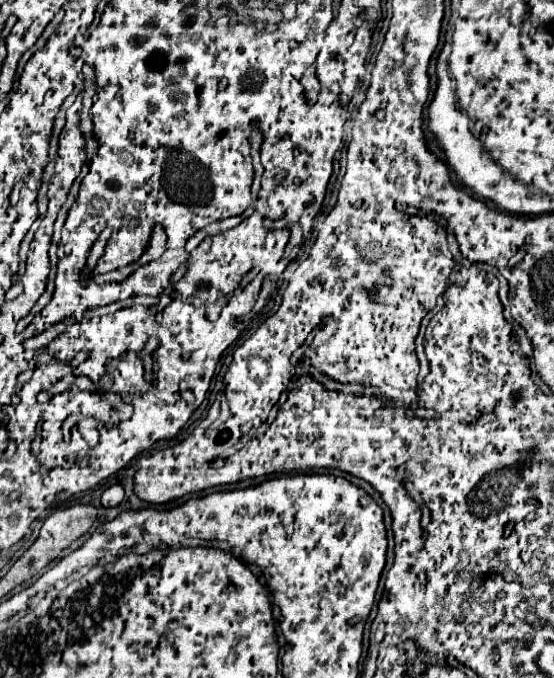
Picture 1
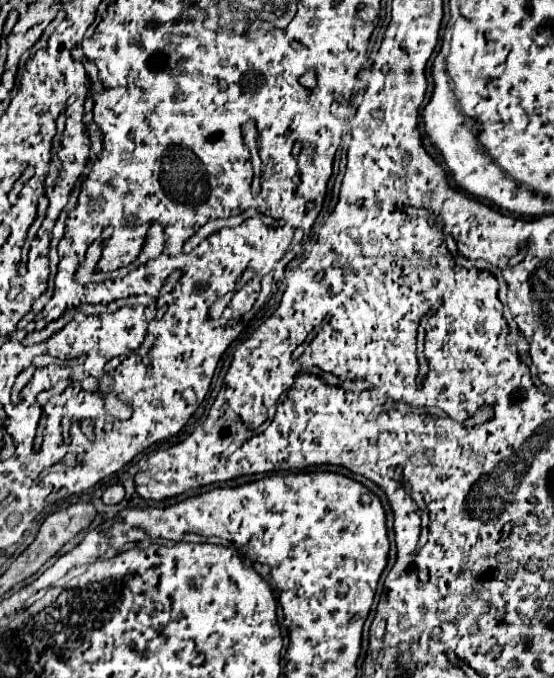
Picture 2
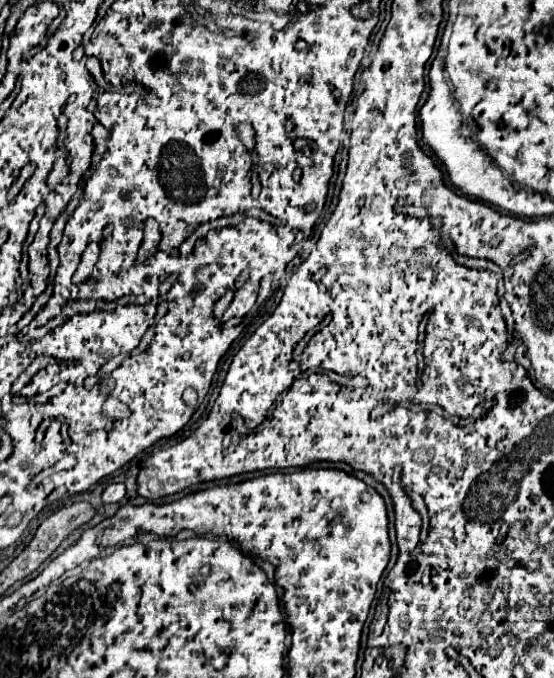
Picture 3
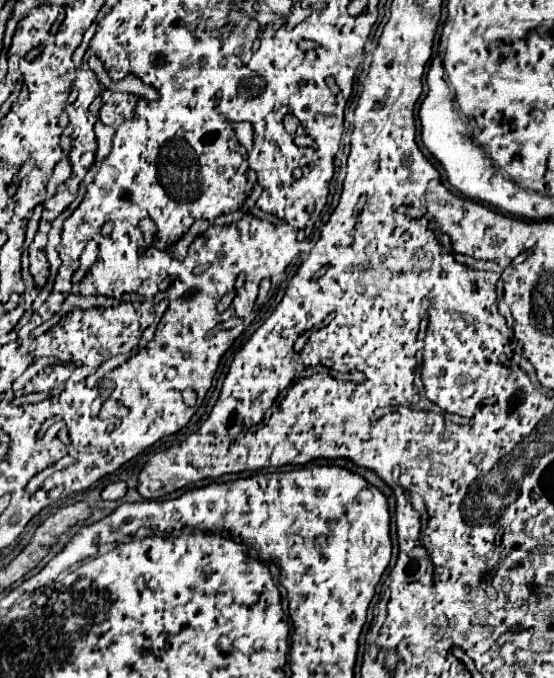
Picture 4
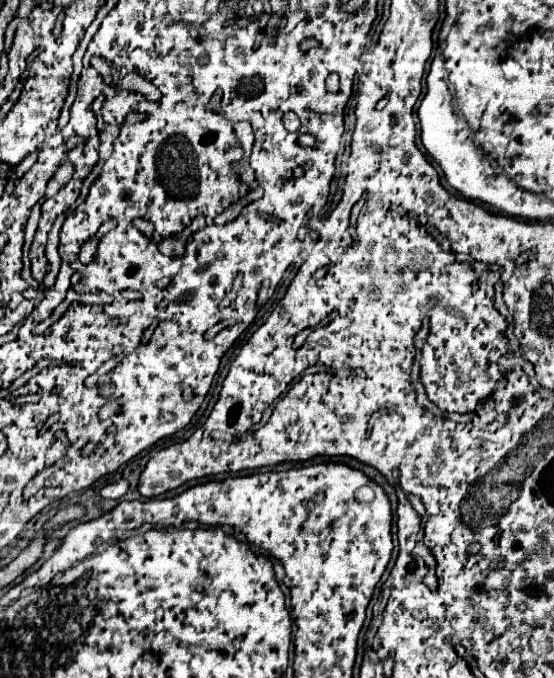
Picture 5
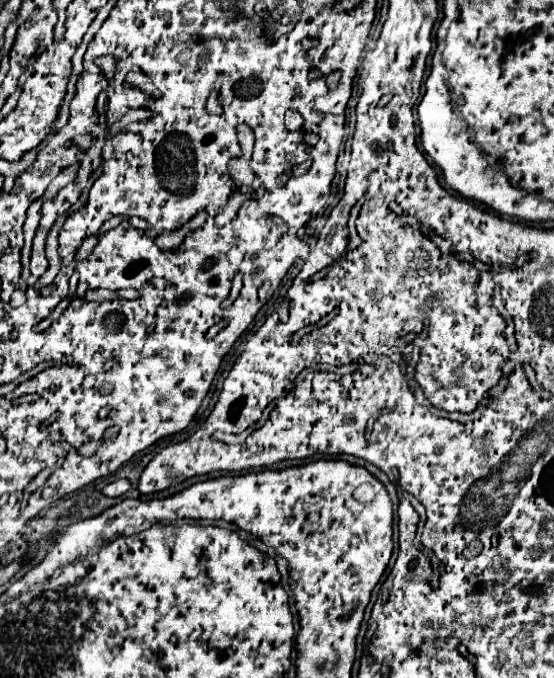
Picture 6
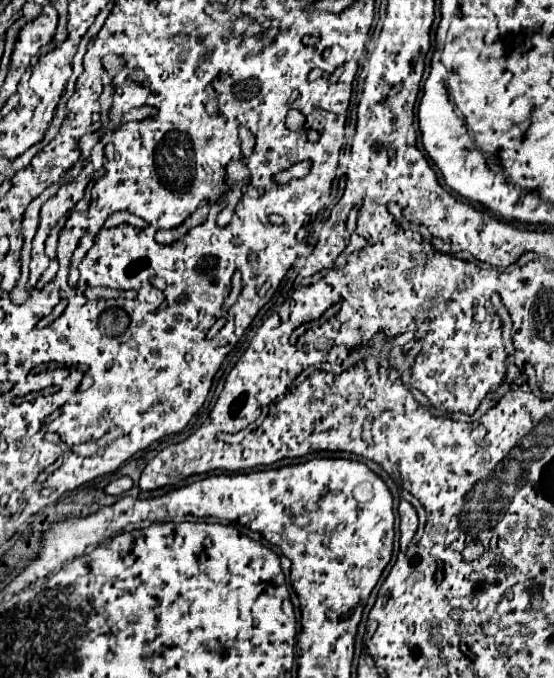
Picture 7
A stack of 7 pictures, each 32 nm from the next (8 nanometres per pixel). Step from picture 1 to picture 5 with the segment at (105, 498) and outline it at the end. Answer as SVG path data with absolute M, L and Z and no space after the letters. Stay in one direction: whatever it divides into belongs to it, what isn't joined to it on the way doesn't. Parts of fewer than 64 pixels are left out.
M118 480L118 482L112 482L112 484L104 486L100 494L104 498L122 498L128 492L128 488L130 488L130 484L126 480Z

